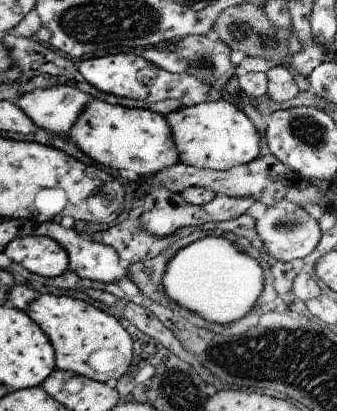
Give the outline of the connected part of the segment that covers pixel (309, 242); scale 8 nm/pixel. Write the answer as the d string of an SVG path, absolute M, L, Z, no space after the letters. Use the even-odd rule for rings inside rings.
M287 199L278 200L268 207L266 215L256 220L256 230L262 238L262 246L269 258L287 262L311 254L321 238L318 220L311 217L302 206Z

